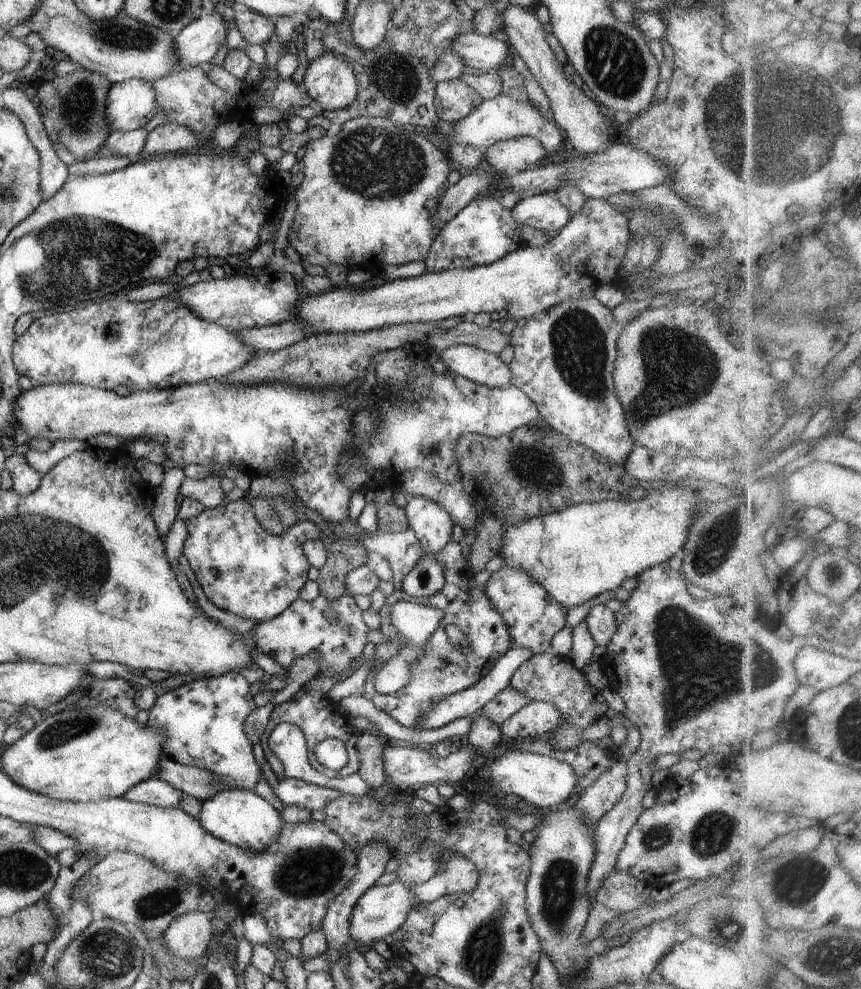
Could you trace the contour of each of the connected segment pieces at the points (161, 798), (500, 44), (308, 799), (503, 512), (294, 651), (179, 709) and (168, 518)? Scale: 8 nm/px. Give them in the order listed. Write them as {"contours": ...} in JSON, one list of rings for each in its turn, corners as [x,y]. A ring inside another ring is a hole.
{"contours":[[[[152,776],[129,788],[122,797],[157,807],[178,807],[182,793],[171,784]]],[[[474,31],[456,37],[449,50],[463,59],[466,66],[485,71],[500,70],[511,60],[511,51],[504,41]]],[[[284,778],[272,789],[282,804],[307,810],[325,810],[326,805],[341,794],[333,788],[315,785],[298,779]]],[[[526,425],[508,435],[487,437],[484,435],[462,435],[455,446],[455,453],[461,470],[460,488],[473,498],[478,520],[475,526],[475,542],[471,544],[468,564],[476,570],[484,570],[489,559],[499,554],[499,546],[507,528],[532,517],[561,511],[578,503],[597,503],[605,500],[624,501],[630,488],[638,486],[638,480],[630,478],[622,465],[612,468],[609,462],[600,458],[593,450],[580,442],[573,442],[567,436],[546,431],[533,425]],[[618,472],[618,486],[602,486],[608,474]]],[[[348,593],[340,595],[332,602],[322,595],[318,595],[312,601],[298,597],[278,616],[256,623],[245,636],[284,669],[288,669],[296,658],[314,651],[319,655],[319,678],[325,676],[334,678],[334,676],[342,676],[346,670],[352,668],[352,664],[360,658],[364,646],[369,642],[368,632],[371,629],[364,623],[362,613],[363,610],[356,605],[353,596]],[[324,609],[332,609],[335,618],[327,619],[323,613]]],[[[230,671],[219,677],[203,677],[157,696],[148,712],[147,725],[151,729],[159,729],[166,736],[165,754],[183,765],[207,770],[215,776],[215,780],[237,789],[254,791],[260,778],[259,766],[252,753],[253,744],[246,737],[242,724],[246,717],[256,708],[250,685],[240,672]]],[[[180,467],[165,469],[164,480],[156,490],[151,515],[161,538],[168,538],[170,527],[178,516],[176,496],[186,477]]]]}

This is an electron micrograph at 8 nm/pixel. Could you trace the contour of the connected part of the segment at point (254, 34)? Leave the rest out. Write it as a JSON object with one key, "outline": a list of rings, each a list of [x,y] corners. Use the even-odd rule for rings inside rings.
{"outline":[[[239,3],[234,4],[233,10],[235,12],[236,26],[238,26],[243,38],[250,44],[266,46],[267,40],[276,31],[275,20]]]}

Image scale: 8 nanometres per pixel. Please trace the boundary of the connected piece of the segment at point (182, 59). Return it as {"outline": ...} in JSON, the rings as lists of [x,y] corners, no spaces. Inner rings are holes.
{"outline":[[[218,12],[202,15],[176,34],[173,40],[173,47],[176,50],[177,60],[182,69],[204,66],[213,56],[216,56],[218,47],[223,43],[226,44],[227,30],[224,26],[224,19],[226,18],[223,18]]]}

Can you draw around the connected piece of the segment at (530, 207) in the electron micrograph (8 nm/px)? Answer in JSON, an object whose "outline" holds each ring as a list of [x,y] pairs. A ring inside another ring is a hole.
{"outline":[[[550,193],[524,197],[511,211],[522,227],[531,226],[545,233],[564,228],[572,218],[571,212]]]}

